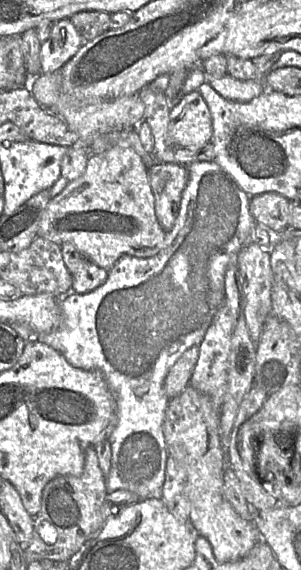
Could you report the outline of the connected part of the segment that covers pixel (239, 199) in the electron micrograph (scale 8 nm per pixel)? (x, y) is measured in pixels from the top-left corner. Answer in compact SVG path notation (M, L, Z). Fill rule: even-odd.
M214 160L198 161L184 166L187 166L188 181L182 193L178 215L174 225L166 233L163 248L151 257L122 255L108 271L108 277L101 286L89 293L77 294L69 292L62 297L60 299L62 317L59 326L51 332L33 337L57 350L72 366L86 371L98 371L103 375L113 395L117 414L115 427L108 436L111 445L111 467L105 476L106 489L108 493L119 489L129 490L136 494L139 500L158 495L165 481L166 464L169 455L163 429L166 408L170 400L164 389L167 373L186 350L195 345L200 345L205 337L213 316L225 302L225 272L230 265L237 265L239 252L252 242L252 232L256 224L250 212L251 196L242 190L235 180ZM203 310L204 317L202 318L192 315L195 311L200 312Z

